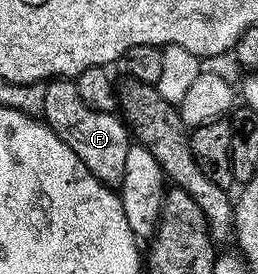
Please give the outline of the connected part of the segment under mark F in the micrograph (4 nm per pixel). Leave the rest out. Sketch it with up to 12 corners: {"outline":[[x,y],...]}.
{"outline":[[75,82],[44,83],[43,122],[98,181],[126,173],[121,116],[90,109]]}

